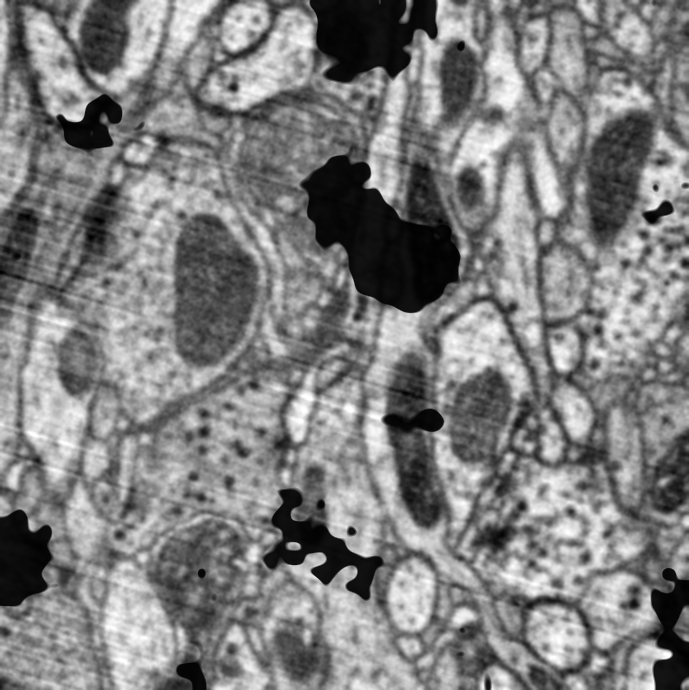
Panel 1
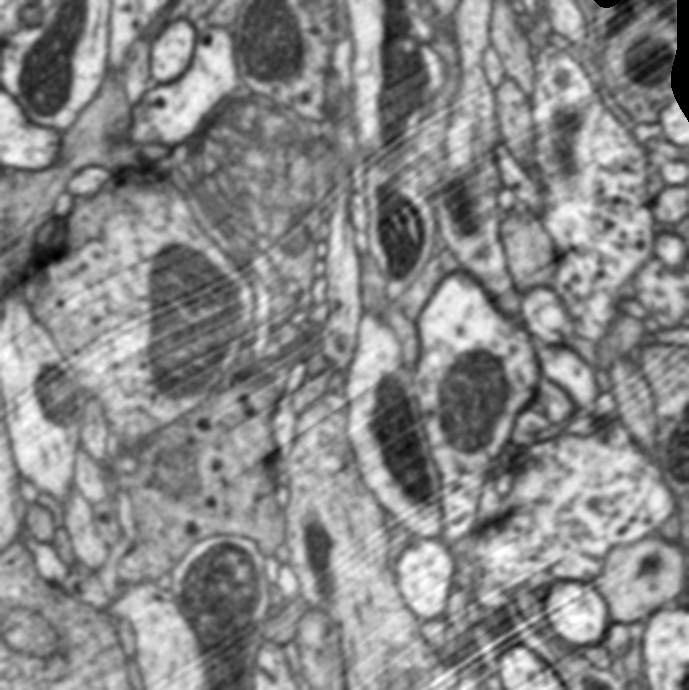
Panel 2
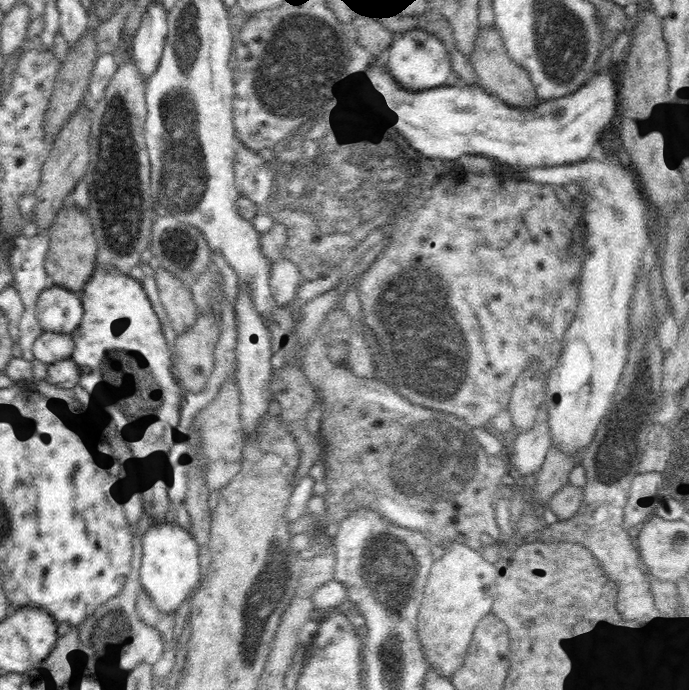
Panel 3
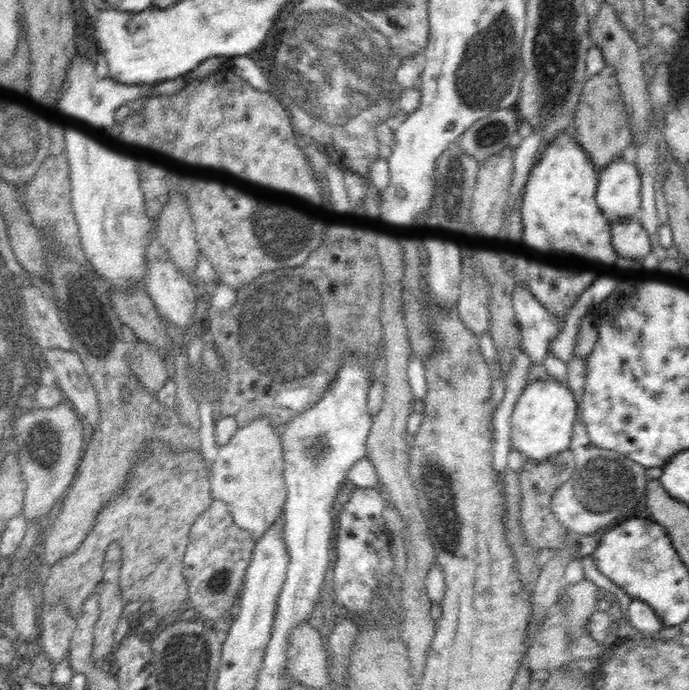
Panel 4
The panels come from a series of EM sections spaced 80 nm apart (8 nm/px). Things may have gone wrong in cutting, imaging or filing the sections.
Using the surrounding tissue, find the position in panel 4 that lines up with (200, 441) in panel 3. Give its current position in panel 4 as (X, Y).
(501, 291)

